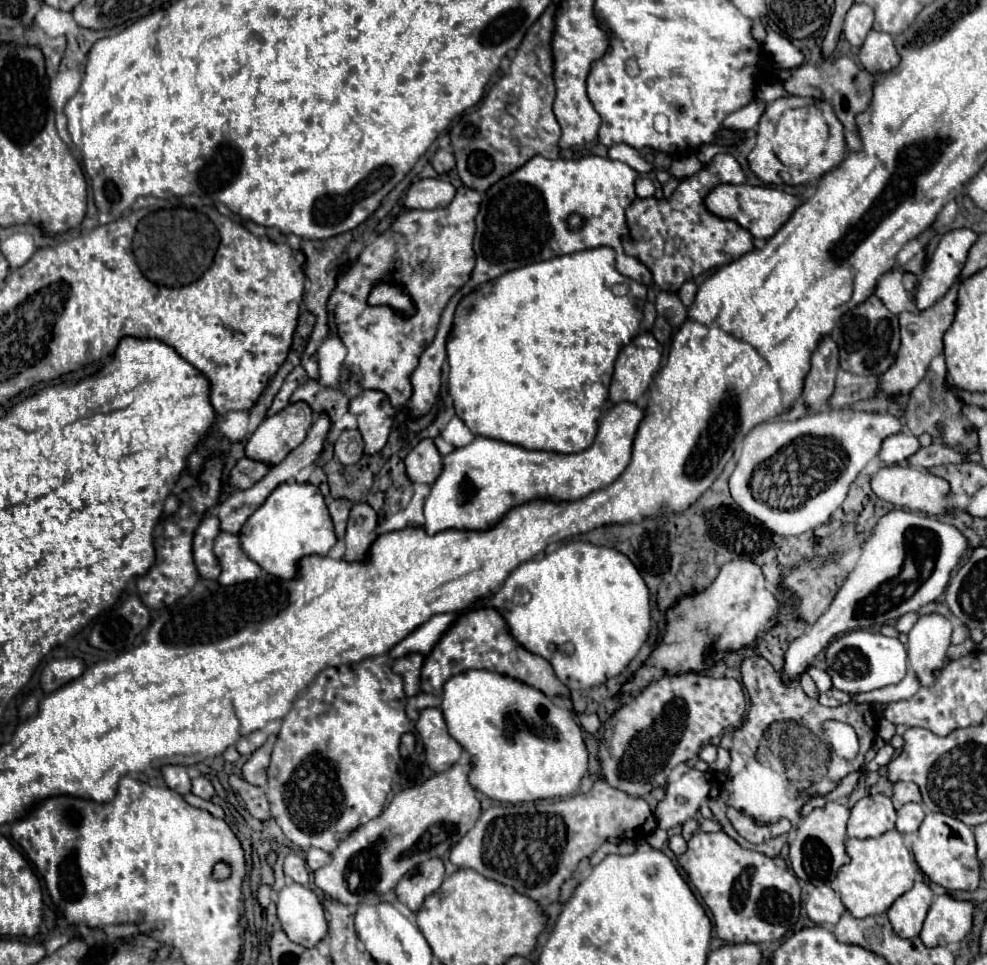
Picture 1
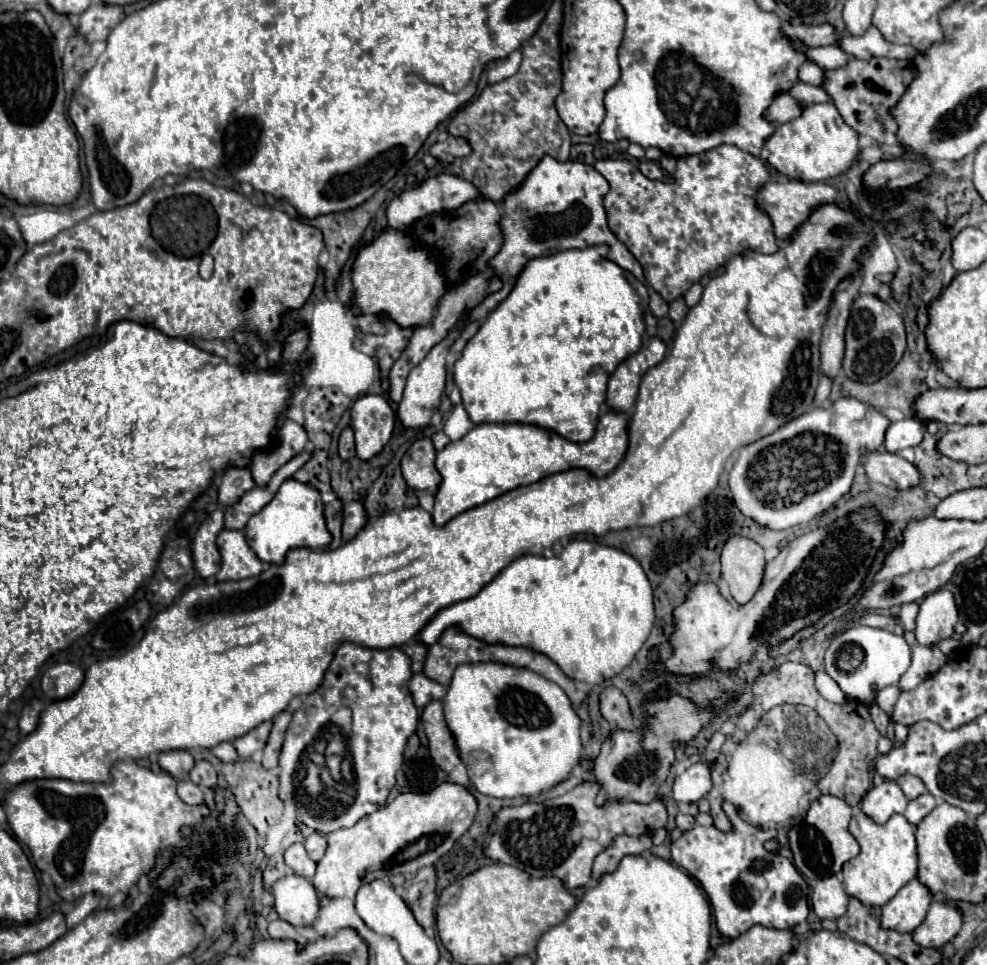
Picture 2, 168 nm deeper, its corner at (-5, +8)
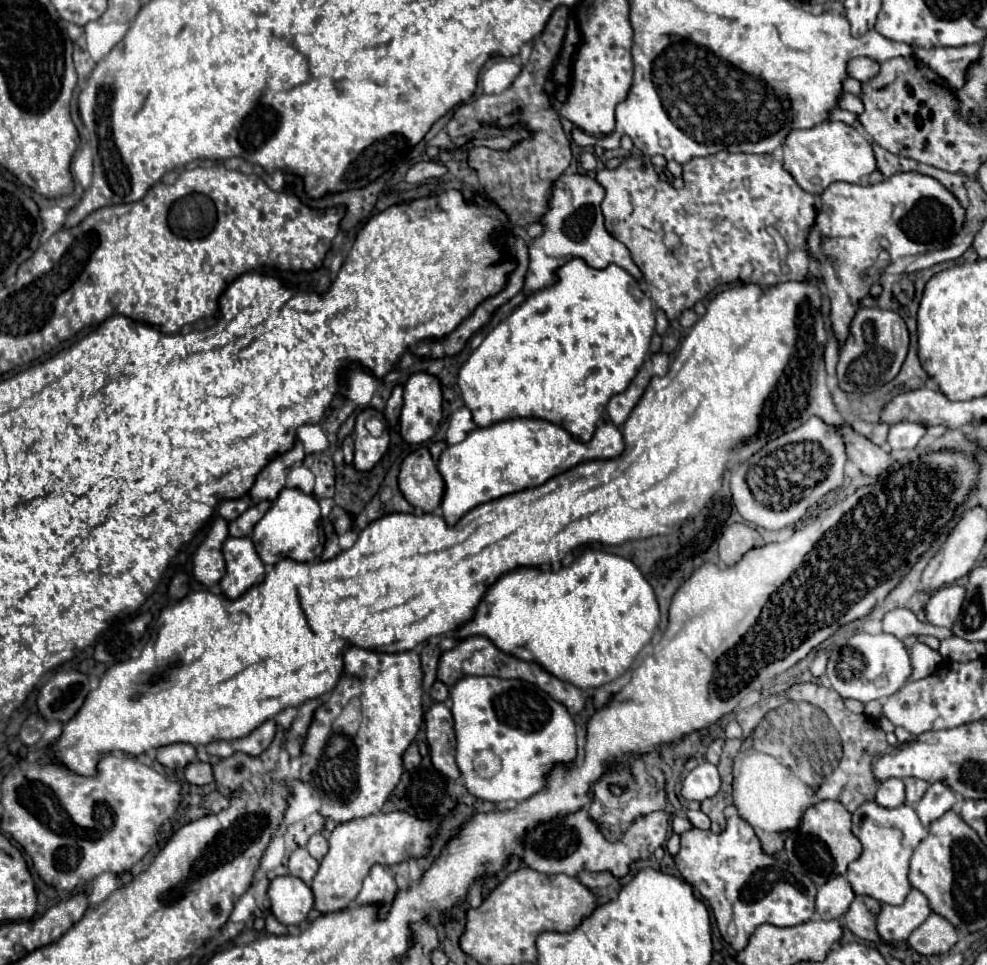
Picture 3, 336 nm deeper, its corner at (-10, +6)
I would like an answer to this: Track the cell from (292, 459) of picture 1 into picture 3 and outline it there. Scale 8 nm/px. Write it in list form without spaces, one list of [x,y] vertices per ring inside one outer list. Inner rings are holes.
[[[259,501],[255,505],[251,505],[243,515],[239,515],[237,519],[233,519],[229,523],[229,535],[231,537],[249,537],[253,533],[255,523],[267,513],[269,507],[271,507],[271,501]]]

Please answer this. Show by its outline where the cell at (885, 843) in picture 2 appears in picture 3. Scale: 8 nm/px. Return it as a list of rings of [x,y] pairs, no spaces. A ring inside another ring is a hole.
[[[875,801],[863,803],[853,813],[853,833],[863,845],[863,853],[847,869],[847,881],[857,895],[867,895],[887,905],[901,905],[911,891],[909,859],[915,847],[925,839],[927,829],[921,825],[917,813],[909,805],[897,809],[883,809]]]

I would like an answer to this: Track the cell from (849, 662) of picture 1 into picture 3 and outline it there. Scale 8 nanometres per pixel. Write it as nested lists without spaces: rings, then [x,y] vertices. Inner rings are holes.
[[[855,633],[847,639],[847,643],[835,651],[831,651],[827,663],[827,677],[833,689],[847,699],[857,699],[861,703],[869,703],[881,697],[889,697],[897,693],[911,675],[911,661],[905,645],[889,635],[869,635],[869,633]]]

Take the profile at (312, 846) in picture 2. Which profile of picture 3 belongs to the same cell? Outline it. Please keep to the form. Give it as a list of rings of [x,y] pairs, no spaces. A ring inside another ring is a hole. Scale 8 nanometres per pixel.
[[[317,833],[317,835],[313,835],[313,837],[309,839],[307,851],[309,851],[317,861],[321,861],[321,859],[327,855],[327,851],[329,851],[329,841],[327,841],[321,833]]]

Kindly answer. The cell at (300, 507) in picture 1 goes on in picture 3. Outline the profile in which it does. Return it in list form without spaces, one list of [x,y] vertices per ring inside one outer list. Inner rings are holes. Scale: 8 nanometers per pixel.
[[[285,487],[279,493],[279,497],[273,501],[273,505],[265,513],[265,517],[255,525],[251,539],[265,563],[277,563],[283,557],[291,557],[295,561],[319,559],[323,545],[325,545],[319,501],[313,495],[303,493],[301,489]]]

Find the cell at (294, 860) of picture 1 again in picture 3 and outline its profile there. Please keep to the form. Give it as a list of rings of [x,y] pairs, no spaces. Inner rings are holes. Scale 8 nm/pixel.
[[[295,849],[289,857],[289,873],[293,877],[303,879],[307,885],[313,881],[313,877],[319,871],[319,863],[307,853],[307,849]]]

